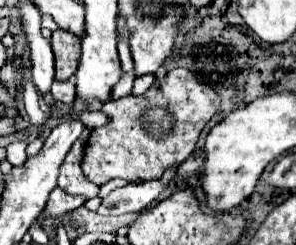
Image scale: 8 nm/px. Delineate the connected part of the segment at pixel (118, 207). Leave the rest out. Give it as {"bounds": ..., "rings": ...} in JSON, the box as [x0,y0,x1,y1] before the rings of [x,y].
{"bounds":[99,166,177,214],"rings":[[[171,166],[167,174],[159,180],[151,180],[145,184],[127,184],[123,188],[113,190],[107,198],[103,198],[99,214],[127,214],[127,212],[141,212],[145,210],[157,196],[169,186],[169,182],[177,176],[177,166]]]}

